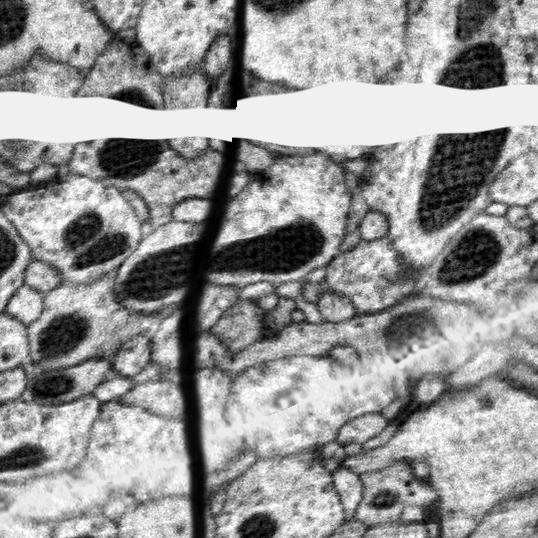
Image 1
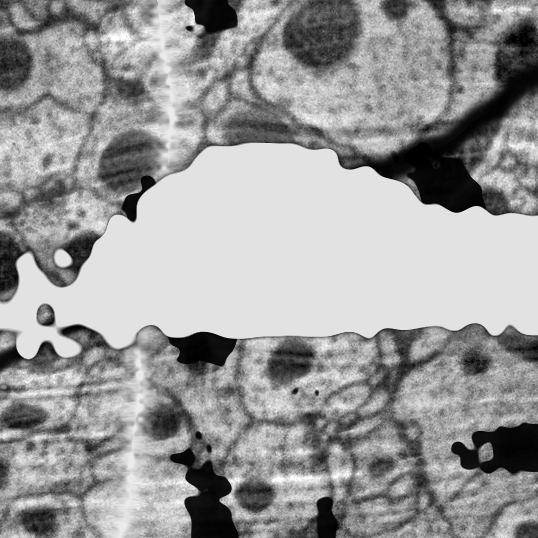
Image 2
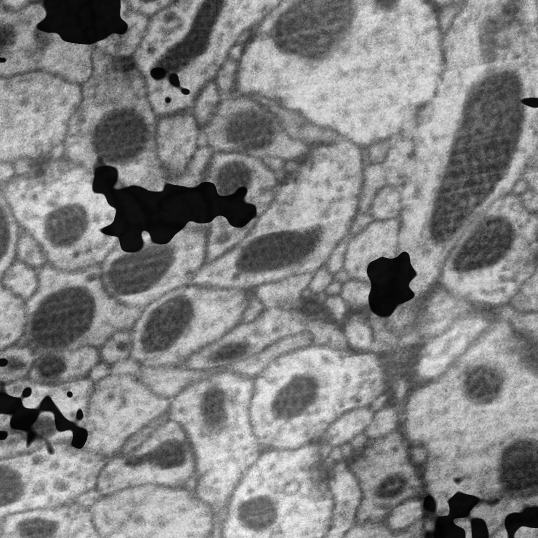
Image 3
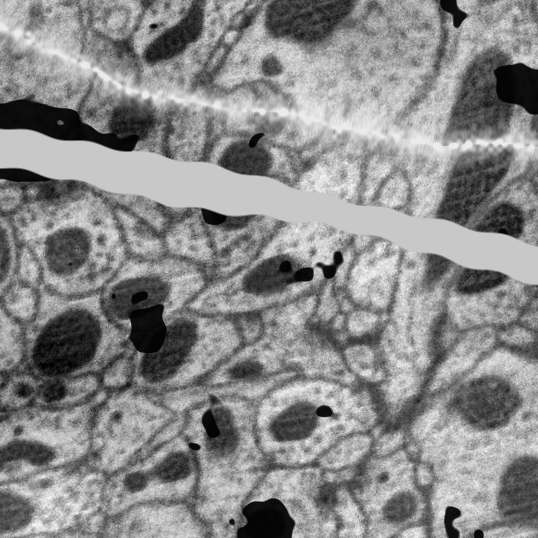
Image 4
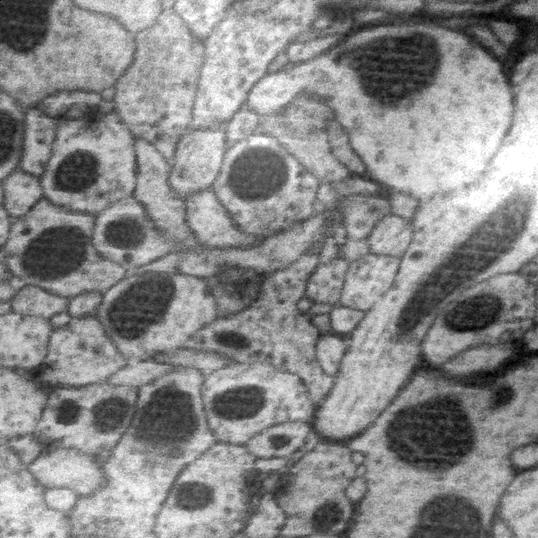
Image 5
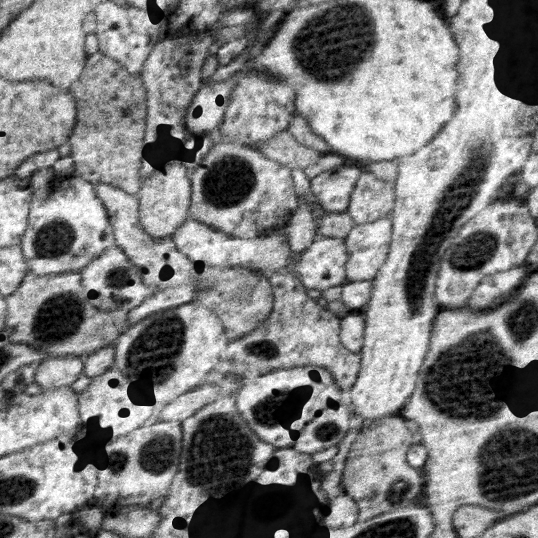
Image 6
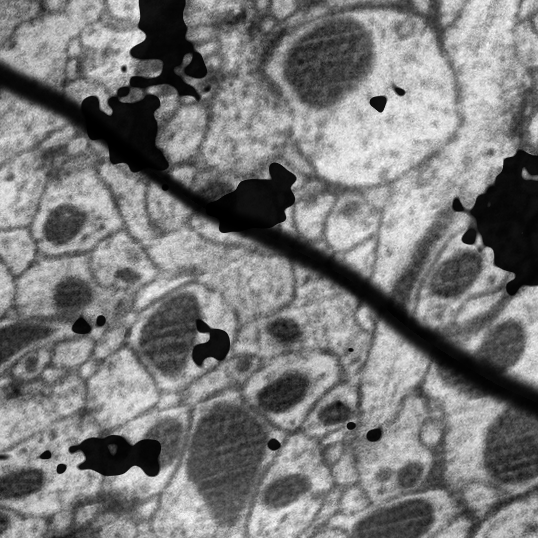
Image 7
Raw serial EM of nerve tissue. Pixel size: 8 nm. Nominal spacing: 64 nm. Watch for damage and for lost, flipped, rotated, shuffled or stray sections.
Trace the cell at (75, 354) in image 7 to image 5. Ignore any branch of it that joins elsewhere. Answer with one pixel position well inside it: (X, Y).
(34, 302)

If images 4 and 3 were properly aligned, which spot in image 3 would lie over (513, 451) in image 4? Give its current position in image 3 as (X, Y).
(508, 428)

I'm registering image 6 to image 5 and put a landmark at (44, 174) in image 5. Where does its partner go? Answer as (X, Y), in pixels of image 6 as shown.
(26, 246)

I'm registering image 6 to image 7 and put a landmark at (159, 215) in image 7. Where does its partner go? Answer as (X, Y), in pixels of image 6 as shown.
(146, 235)

